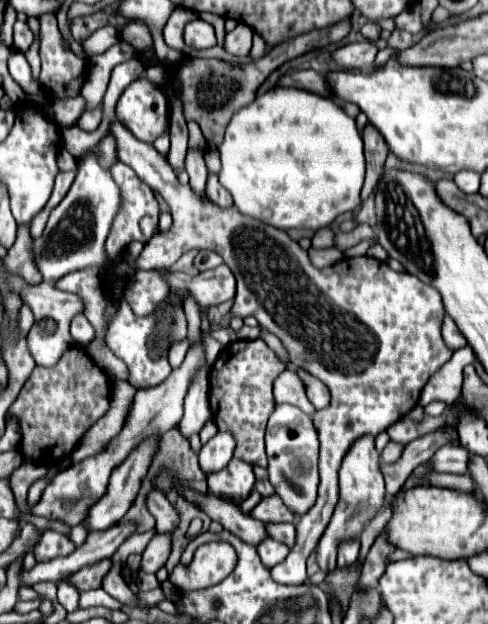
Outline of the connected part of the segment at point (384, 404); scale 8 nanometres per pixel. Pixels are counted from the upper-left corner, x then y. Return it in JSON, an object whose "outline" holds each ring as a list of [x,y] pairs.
{"outline":[[[118,120],[110,126],[110,130],[116,136],[118,142],[118,160],[130,166],[138,178],[152,186],[152,190],[160,192],[166,204],[170,206],[170,214],[174,218],[174,224],[168,232],[158,232],[150,238],[150,242],[144,246],[140,256],[134,262],[134,268],[126,262],[118,266],[120,276],[130,280],[134,272],[138,270],[152,270],[152,268],[170,268],[184,252],[196,248],[196,250],[212,250],[220,254],[226,262],[226,266],[232,270],[238,292],[234,298],[234,306],[230,314],[222,320],[222,328],[228,326],[232,316],[254,316],[262,328],[276,334],[282,342],[282,346],[288,352],[288,358],[294,366],[306,370],[308,374],[322,380],[330,390],[330,404],[324,410],[318,410],[314,418],[314,426],[320,440],[320,488],[318,488],[318,500],[314,508],[304,514],[296,524],[296,548],[290,550],[290,556],[286,556],[284,562],[276,564],[272,568],[272,578],[278,584],[304,584],[306,582],[306,558],[310,552],[318,546],[318,540],[324,534],[324,528],[328,526],[332,512],[338,502],[338,468],[342,464],[342,458],[346,456],[352,442],[364,434],[378,436],[384,432],[390,424],[402,420],[420,398],[420,392],[428,378],[450,360],[454,354],[442,340],[442,320],[444,320],[444,306],[440,300],[440,294],[436,288],[426,286],[422,280],[416,280],[416,276],[408,272],[394,272],[388,268],[386,262],[380,262],[370,256],[354,258],[354,272],[348,258],[342,258],[338,262],[338,270],[334,266],[328,268],[314,268],[308,260],[308,252],[298,246],[284,230],[278,230],[274,226],[268,226],[252,216],[240,214],[234,206],[220,208],[210,198],[196,194],[190,184],[182,186],[176,178],[176,172],[170,168],[168,160],[162,158],[160,152],[152,144],[146,144],[142,140],[136,140],[128,128],[124,128]]]}

